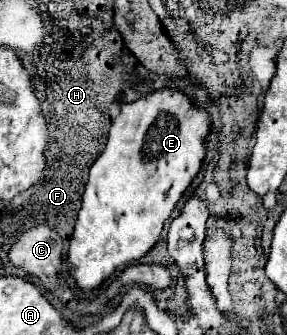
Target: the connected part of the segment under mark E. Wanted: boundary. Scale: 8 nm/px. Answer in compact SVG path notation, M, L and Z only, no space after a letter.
M158 90L136 102L124 104L118 118L110 126L104 152L90 168L88 184L82 196L82 208L68 246L68 264L76 286L82 292L100 288L120 266L140 262L158 242L164 222L170 218L176 202L198 174L204 158L204 138L210 132L210 118L204 110L190 104L178 90Z

